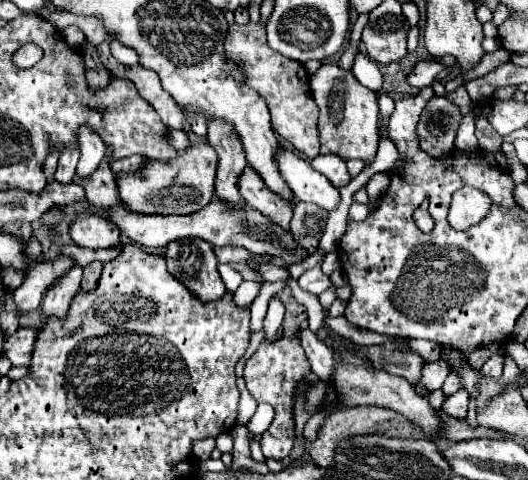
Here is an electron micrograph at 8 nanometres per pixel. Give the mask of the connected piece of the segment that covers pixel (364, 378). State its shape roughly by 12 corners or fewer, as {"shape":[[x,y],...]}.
{"shape":[[339,351],[339,405],[313,413],[303,436],[312,442],[327,415],[359,405],[403,413],[439,433],[437,411],[403,377]]}

